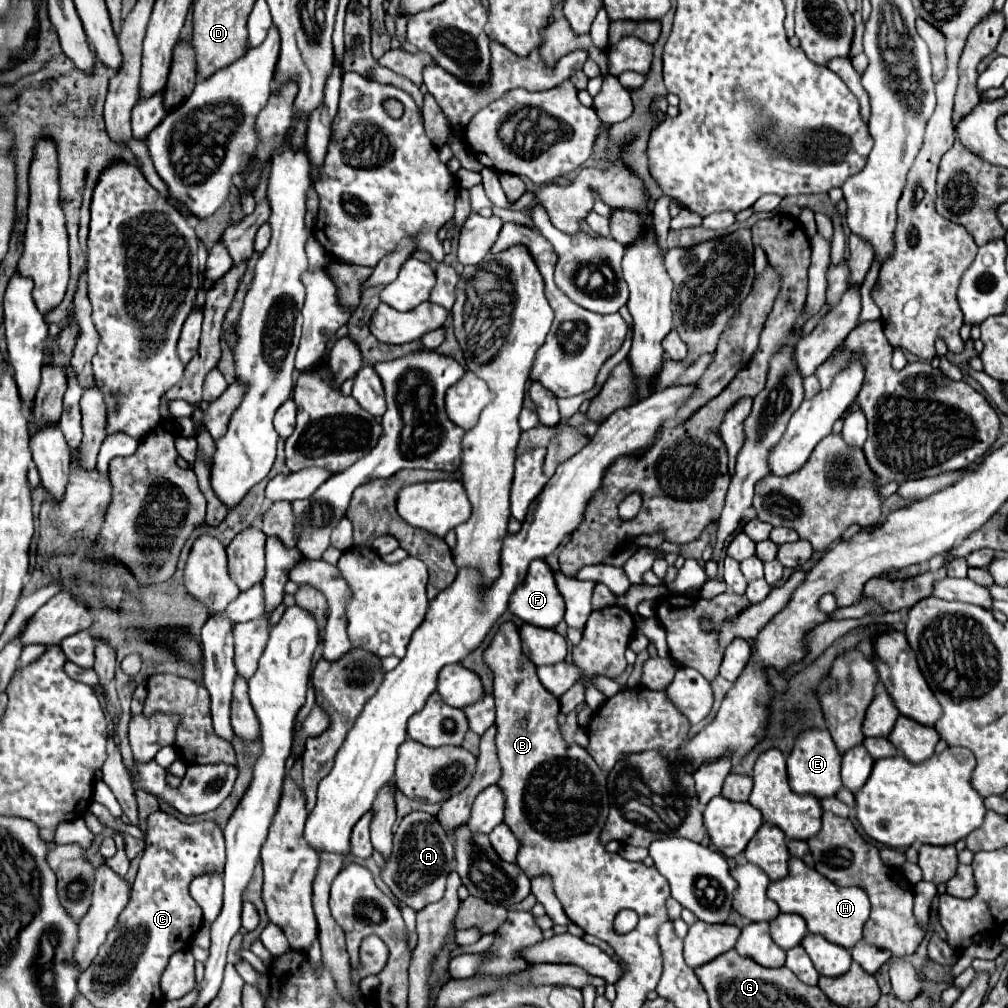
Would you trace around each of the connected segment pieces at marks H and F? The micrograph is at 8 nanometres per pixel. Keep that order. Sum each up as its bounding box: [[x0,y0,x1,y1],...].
[[768,858,870,950],[510,560,564,628]]

